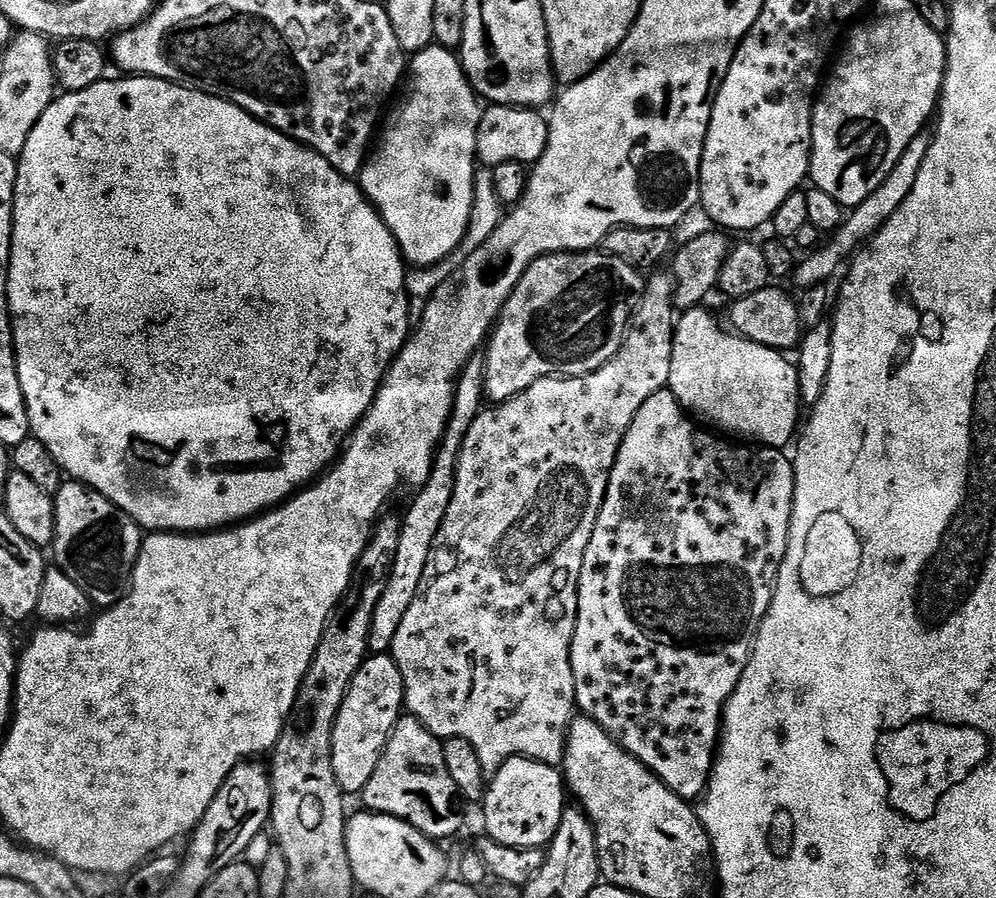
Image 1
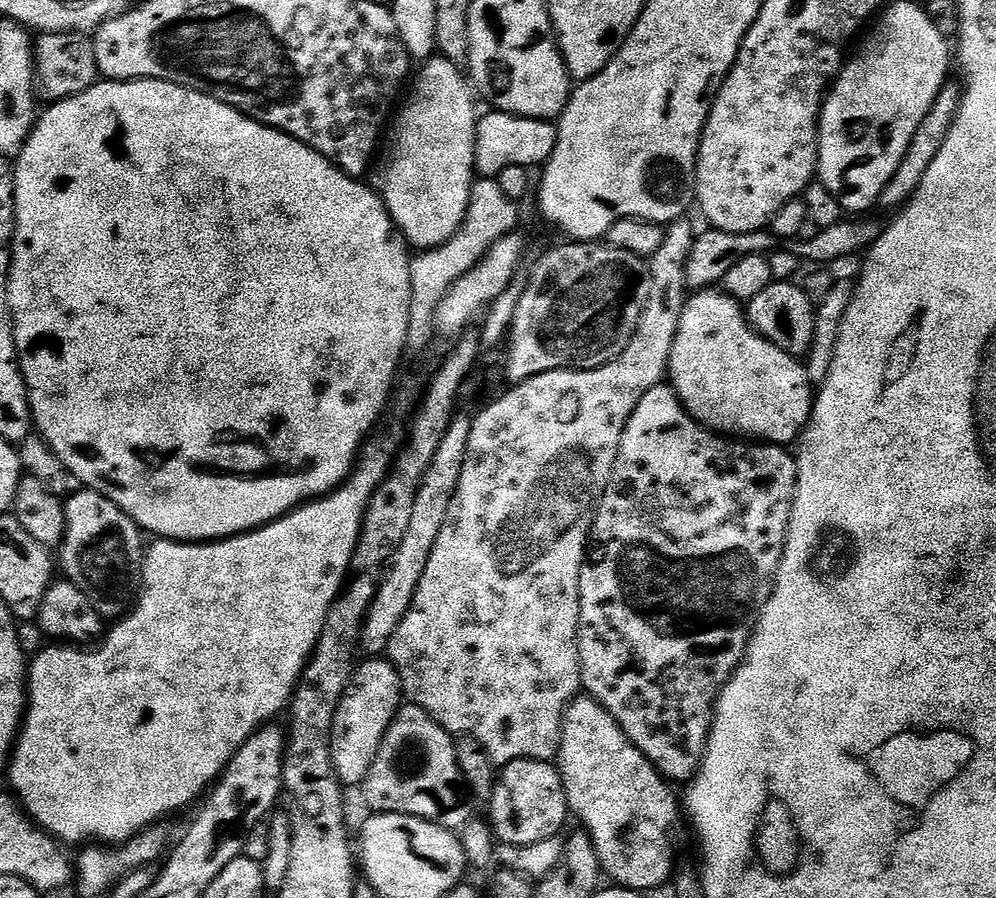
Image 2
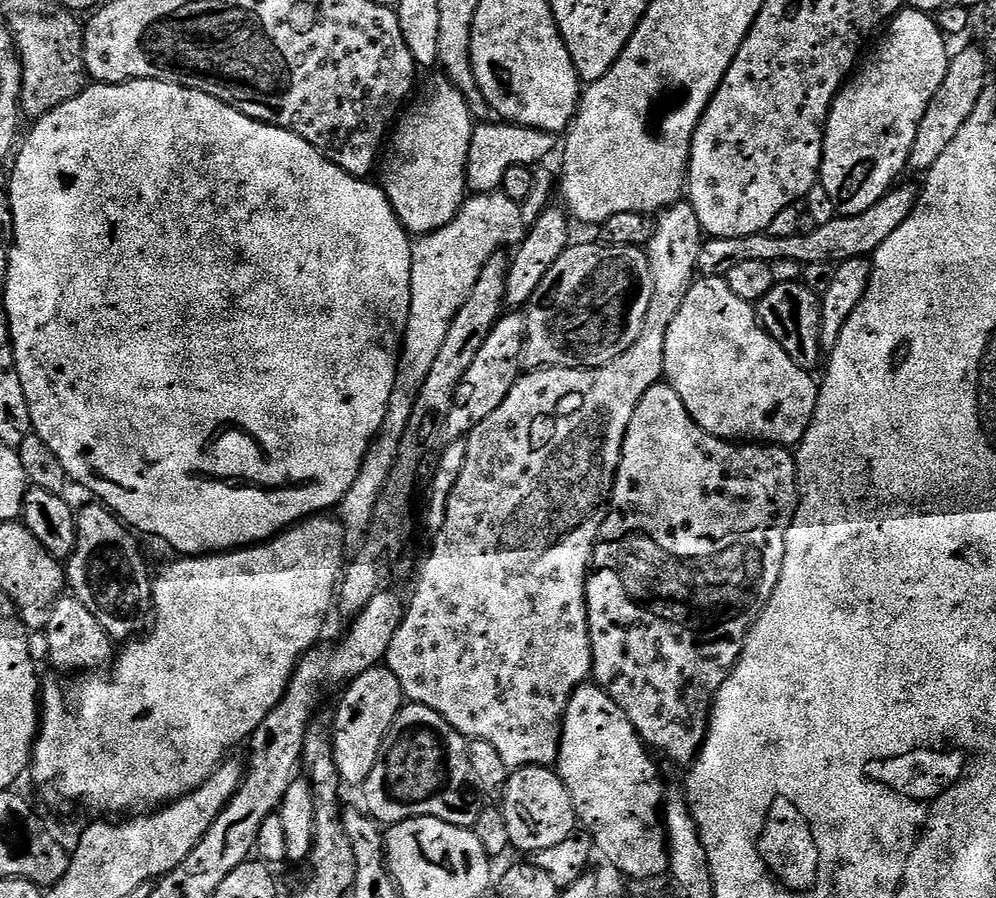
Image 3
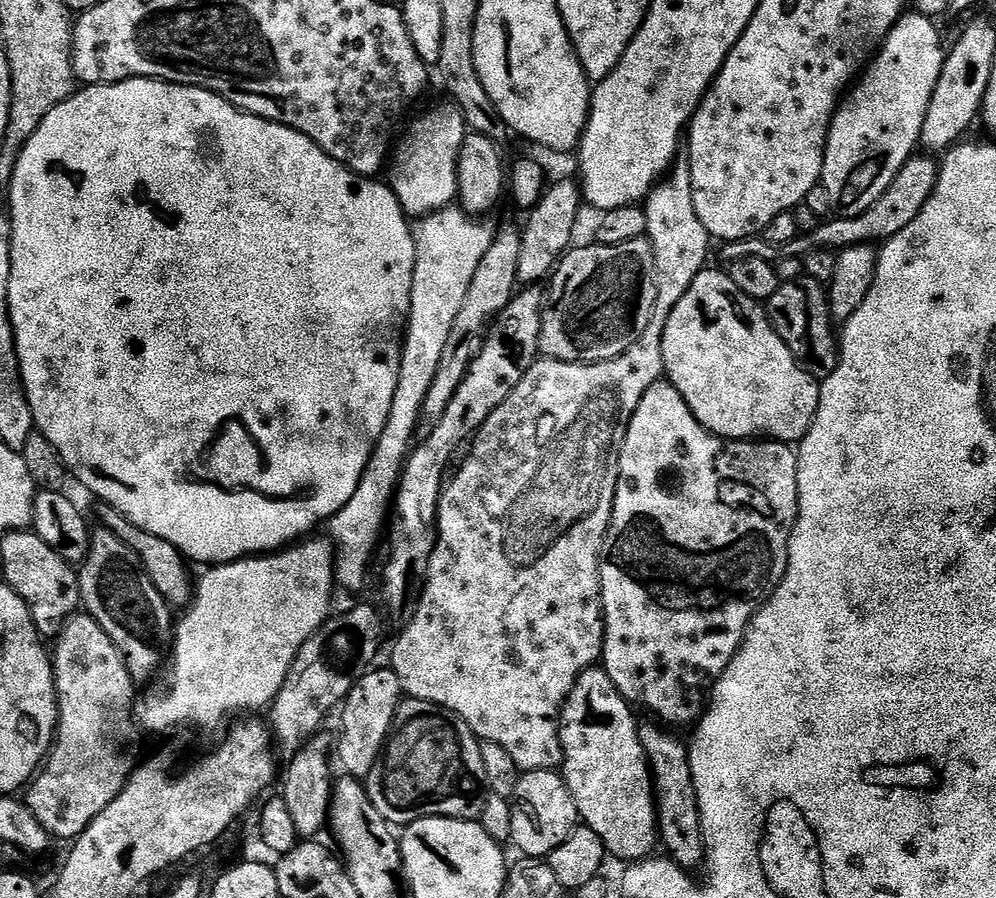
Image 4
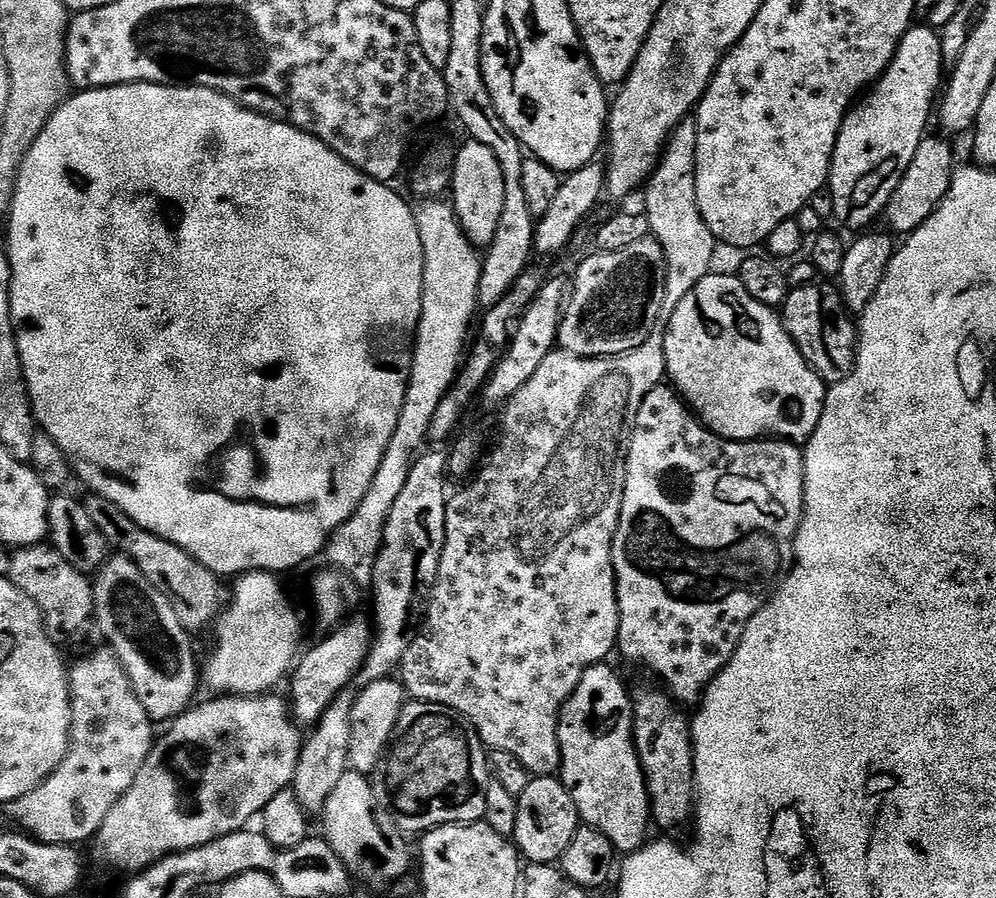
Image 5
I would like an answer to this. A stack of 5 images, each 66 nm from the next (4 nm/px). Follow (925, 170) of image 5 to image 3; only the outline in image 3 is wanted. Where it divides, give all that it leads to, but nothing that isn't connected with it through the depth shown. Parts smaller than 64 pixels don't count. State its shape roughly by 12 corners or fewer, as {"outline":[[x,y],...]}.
{"outline":[[901,183],[870,210],[814,234],[705,239],[700,276],[738,262],[799,264],[871,257],[910,218],[918,188]]}

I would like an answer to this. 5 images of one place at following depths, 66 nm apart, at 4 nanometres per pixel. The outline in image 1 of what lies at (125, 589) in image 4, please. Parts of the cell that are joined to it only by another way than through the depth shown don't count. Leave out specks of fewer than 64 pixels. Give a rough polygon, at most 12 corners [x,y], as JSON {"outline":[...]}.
{"outline":[[78,480],[50,556],[96,606],[129,587],[142,529]]}

